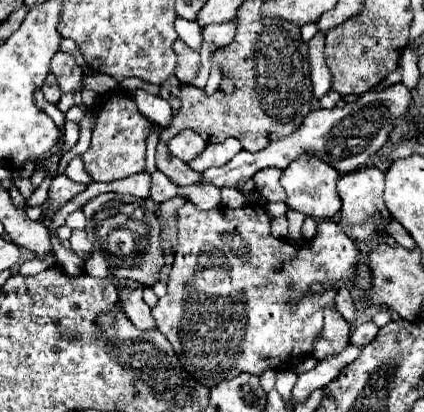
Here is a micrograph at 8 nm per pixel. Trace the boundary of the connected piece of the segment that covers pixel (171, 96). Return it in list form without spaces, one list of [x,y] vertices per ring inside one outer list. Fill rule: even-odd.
[[[173,75],[165,83],[161,83],[161,91],[159,91],[159,97],[171,105],[173,115],[177,115],[177,109],[179,109],[179,85],[181,85],[179,79],[175,79]]]

